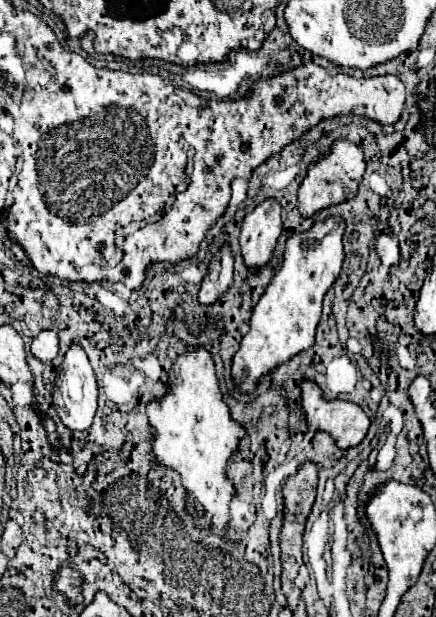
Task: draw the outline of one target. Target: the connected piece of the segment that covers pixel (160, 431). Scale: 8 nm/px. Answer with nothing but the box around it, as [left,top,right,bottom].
[146,345,246,539]

